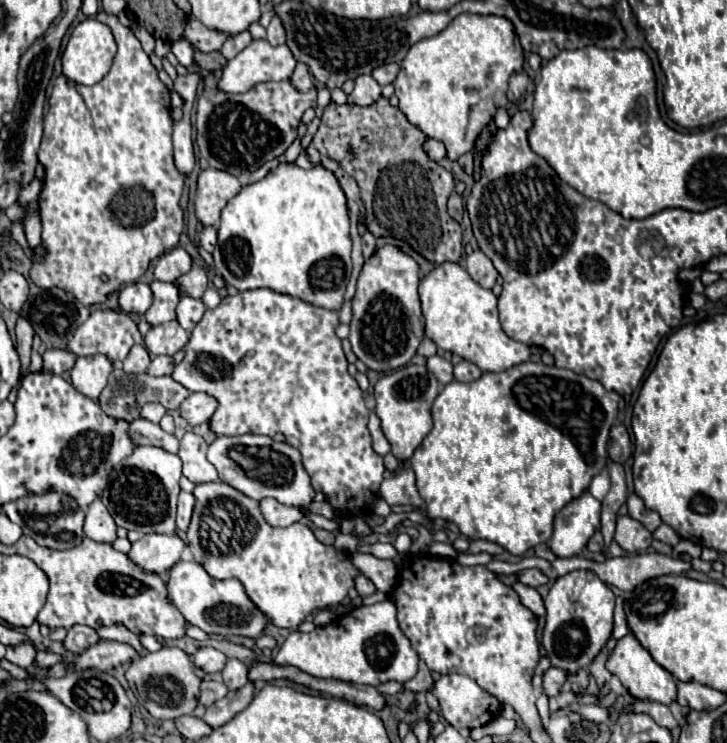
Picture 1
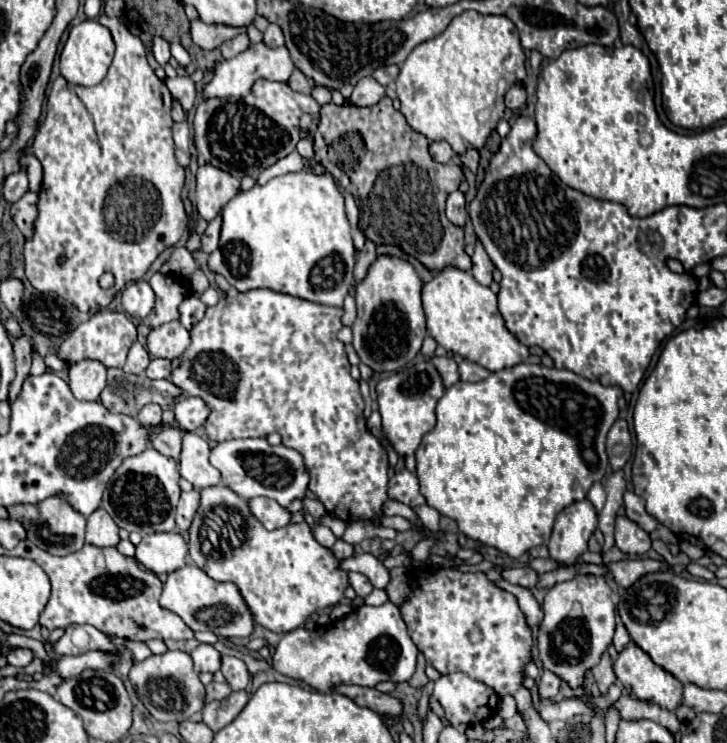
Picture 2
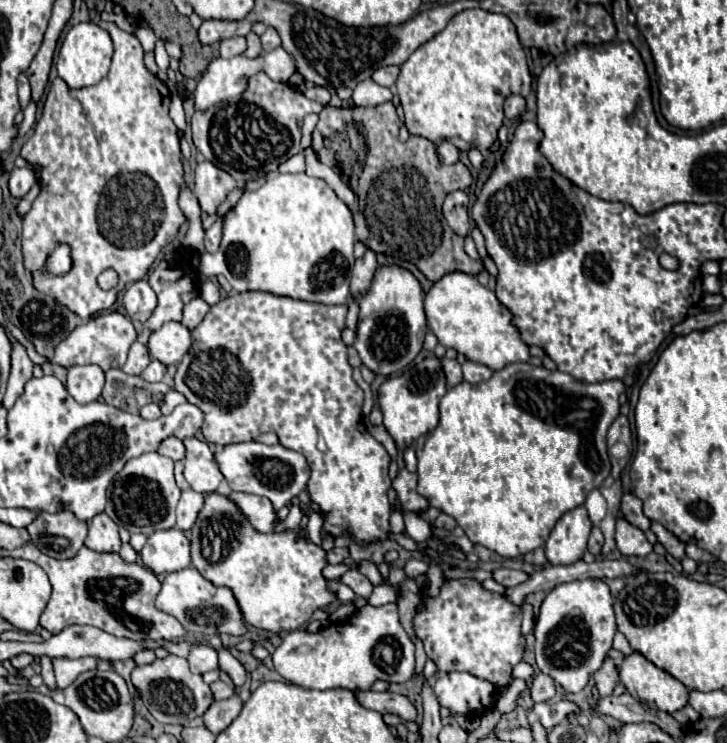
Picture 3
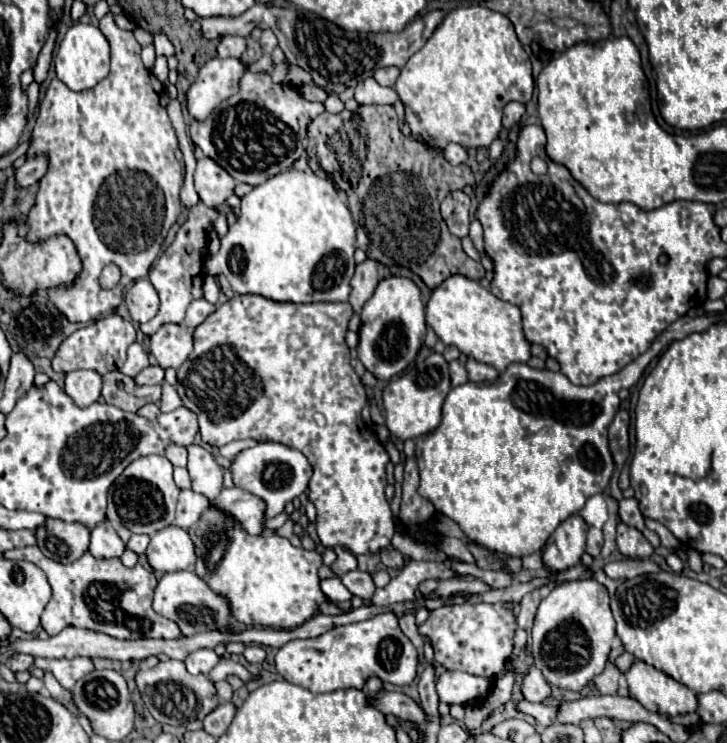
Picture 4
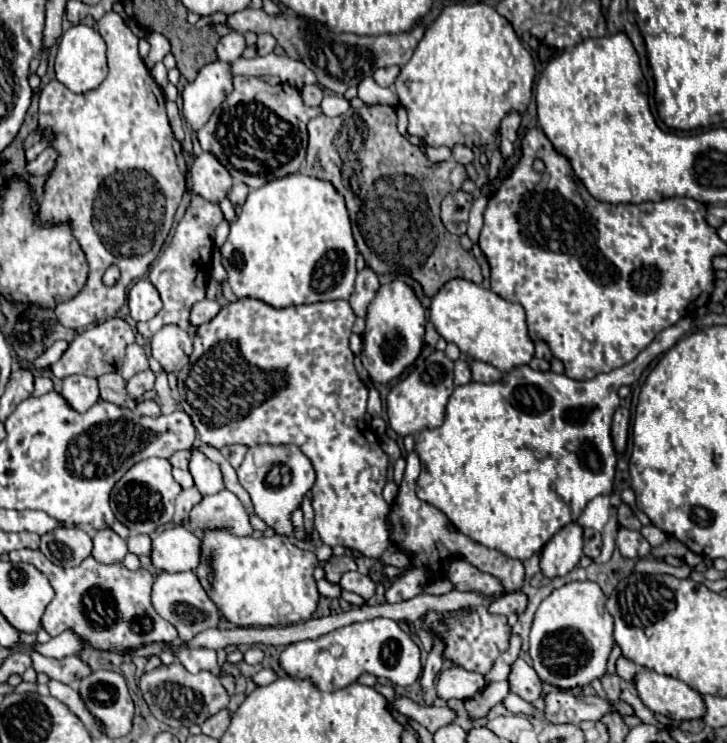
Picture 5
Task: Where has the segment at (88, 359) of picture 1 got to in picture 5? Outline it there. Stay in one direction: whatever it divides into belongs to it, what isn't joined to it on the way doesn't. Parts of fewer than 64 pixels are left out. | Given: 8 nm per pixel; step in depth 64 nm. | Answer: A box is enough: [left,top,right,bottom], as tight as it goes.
[62,374,100,412]

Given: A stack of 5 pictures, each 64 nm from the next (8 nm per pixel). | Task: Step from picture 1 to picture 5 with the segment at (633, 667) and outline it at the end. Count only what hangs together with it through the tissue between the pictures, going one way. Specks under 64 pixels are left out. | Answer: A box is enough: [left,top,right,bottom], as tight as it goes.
[634,668,706,720]

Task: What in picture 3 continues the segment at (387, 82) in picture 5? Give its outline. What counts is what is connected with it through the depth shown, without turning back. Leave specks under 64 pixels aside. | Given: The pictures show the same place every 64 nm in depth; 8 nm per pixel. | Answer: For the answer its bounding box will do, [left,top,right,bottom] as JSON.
[372,66,400,86]

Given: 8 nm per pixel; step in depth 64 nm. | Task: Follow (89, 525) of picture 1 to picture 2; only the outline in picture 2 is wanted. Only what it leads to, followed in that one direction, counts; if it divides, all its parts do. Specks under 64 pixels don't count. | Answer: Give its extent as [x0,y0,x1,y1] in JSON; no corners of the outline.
[86,508,120,546]

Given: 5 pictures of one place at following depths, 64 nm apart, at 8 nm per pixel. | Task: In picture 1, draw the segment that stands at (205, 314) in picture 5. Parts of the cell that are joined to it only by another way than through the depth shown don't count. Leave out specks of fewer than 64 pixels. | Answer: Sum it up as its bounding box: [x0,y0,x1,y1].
[176,296,206,332]

